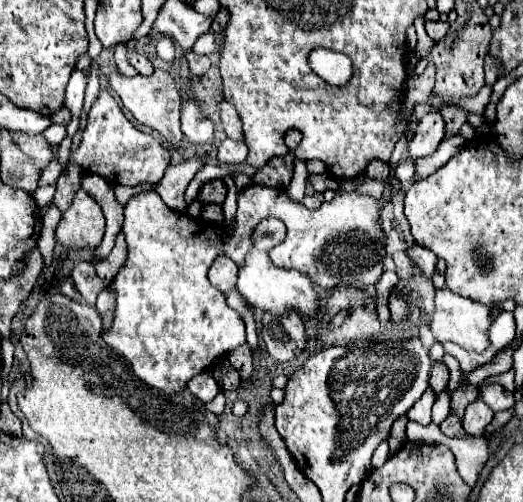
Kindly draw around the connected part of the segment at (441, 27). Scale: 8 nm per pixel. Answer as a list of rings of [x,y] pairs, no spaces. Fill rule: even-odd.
[[[426,20],[426,32],[428,32],[428,36],[436,42],[436,40],[440,40],[442,36],[446,36],[446,32],[448,32],[448,22],[446,20],[436,20],[436,22],[430,22],[430,20]]]

